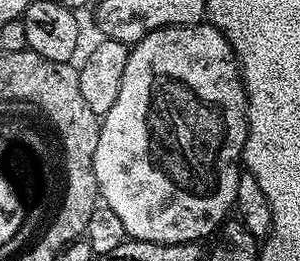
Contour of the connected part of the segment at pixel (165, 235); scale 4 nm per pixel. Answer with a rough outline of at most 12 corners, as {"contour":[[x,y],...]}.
{"contour":[[206,21],[130,47],[94,172],[129,238],[226,223],[246,90]]}

